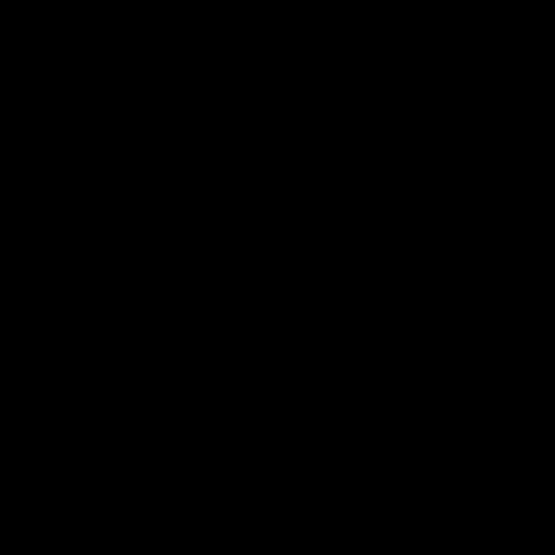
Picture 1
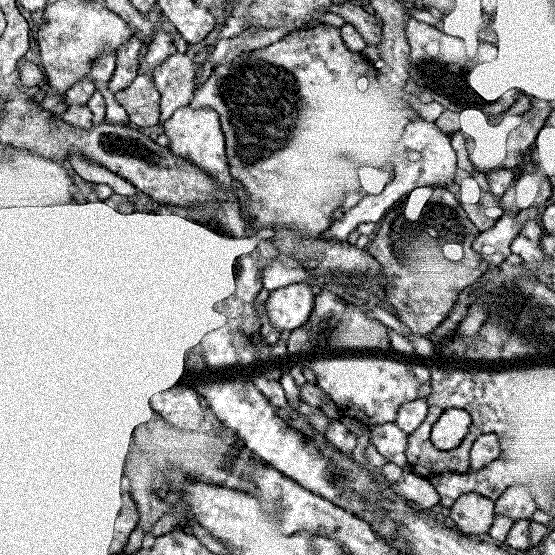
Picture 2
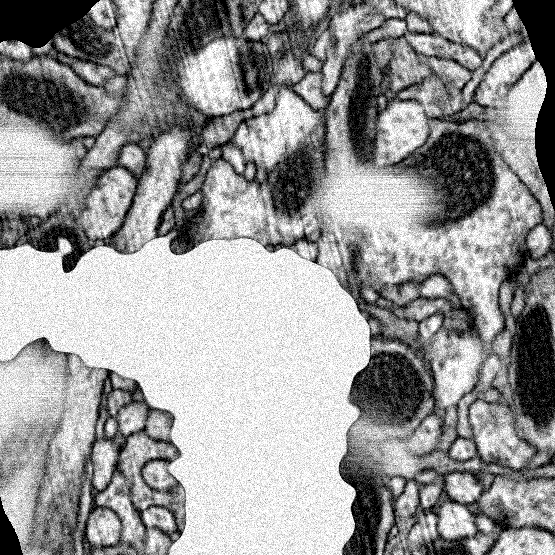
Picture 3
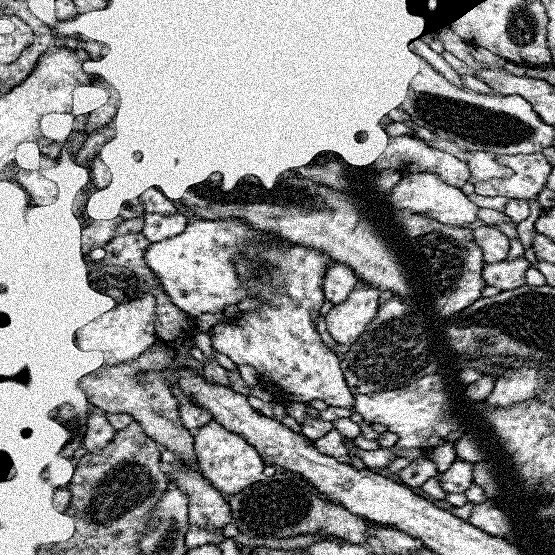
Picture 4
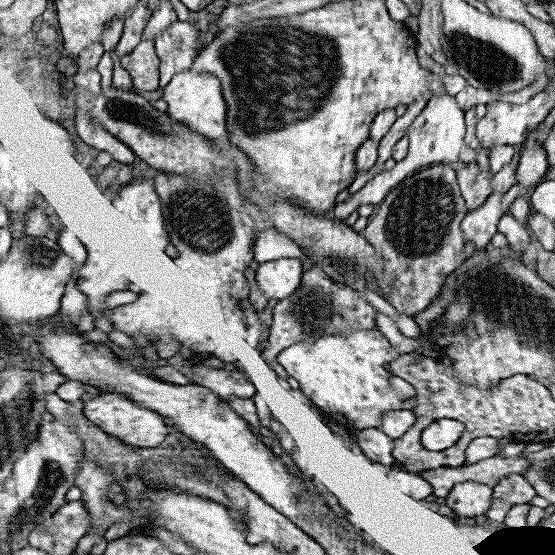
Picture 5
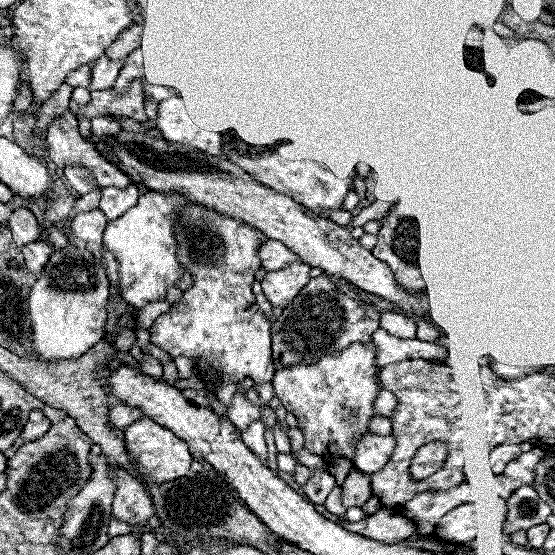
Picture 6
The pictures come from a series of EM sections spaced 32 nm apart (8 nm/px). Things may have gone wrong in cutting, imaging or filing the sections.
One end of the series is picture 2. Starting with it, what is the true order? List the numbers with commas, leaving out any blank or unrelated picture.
2, 5, 3, 6, 4

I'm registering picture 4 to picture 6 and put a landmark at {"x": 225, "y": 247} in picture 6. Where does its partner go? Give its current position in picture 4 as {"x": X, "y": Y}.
{"x": 288, "y": 278}

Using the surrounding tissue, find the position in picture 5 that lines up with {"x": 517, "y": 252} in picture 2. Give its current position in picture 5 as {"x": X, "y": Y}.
{"x": 503, "y": 232}

